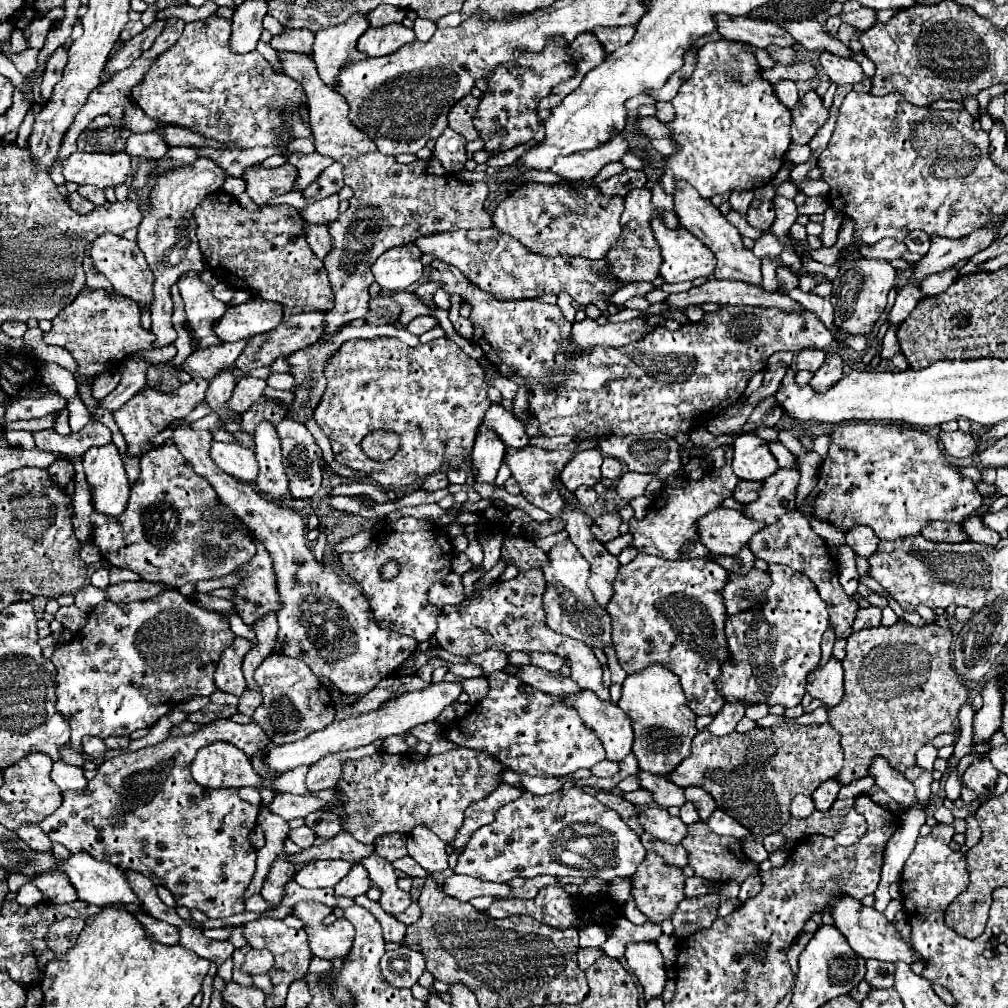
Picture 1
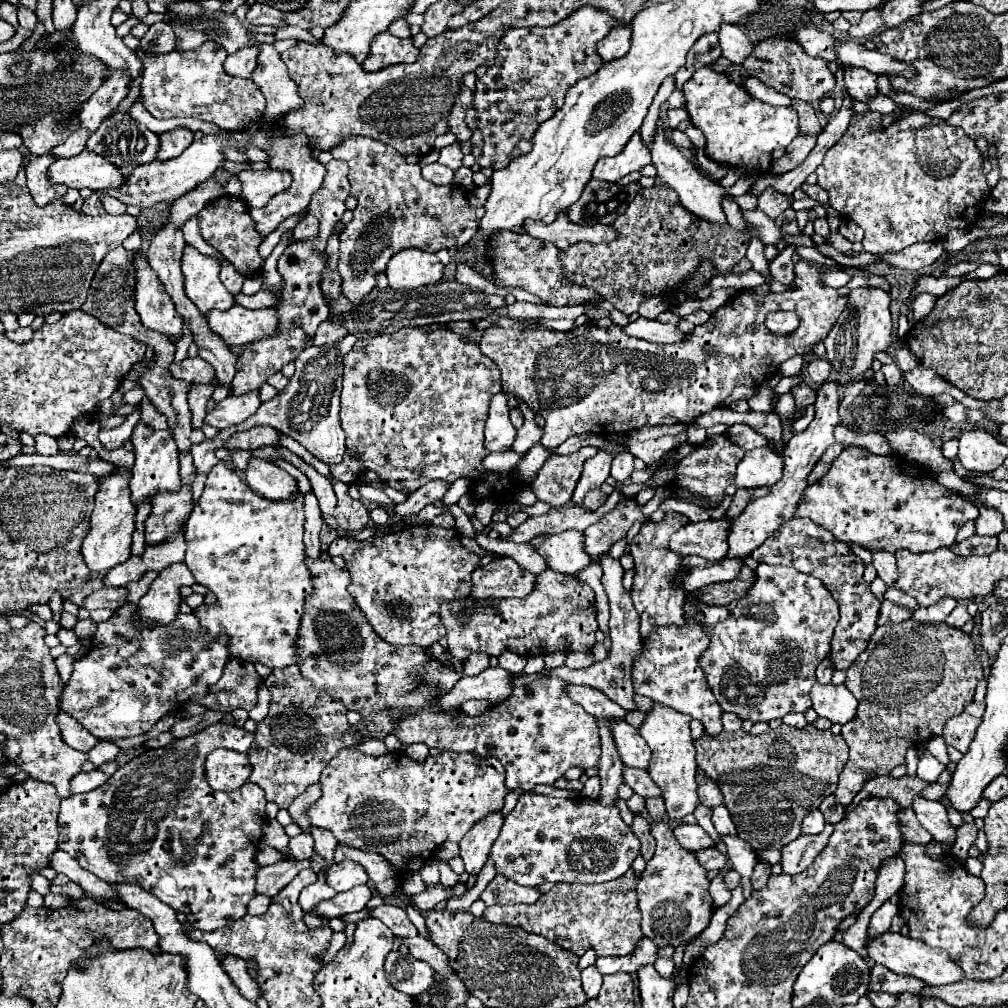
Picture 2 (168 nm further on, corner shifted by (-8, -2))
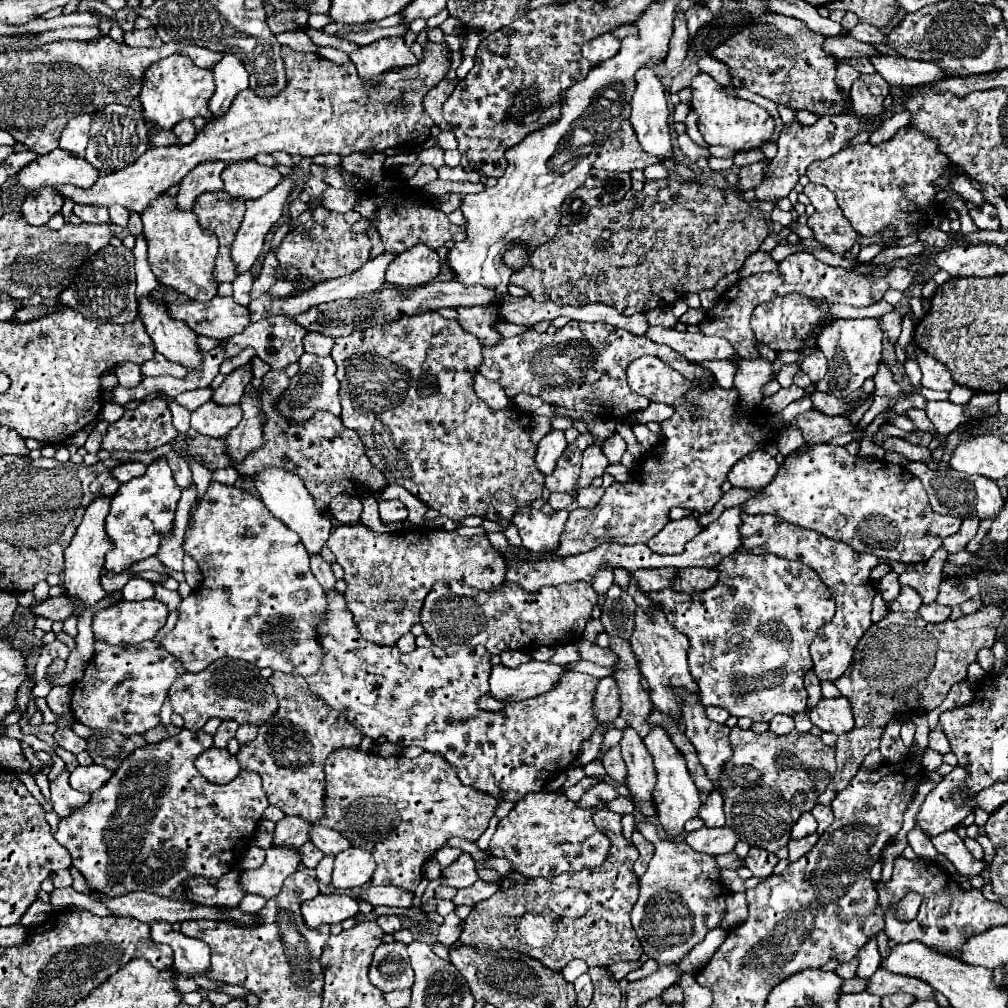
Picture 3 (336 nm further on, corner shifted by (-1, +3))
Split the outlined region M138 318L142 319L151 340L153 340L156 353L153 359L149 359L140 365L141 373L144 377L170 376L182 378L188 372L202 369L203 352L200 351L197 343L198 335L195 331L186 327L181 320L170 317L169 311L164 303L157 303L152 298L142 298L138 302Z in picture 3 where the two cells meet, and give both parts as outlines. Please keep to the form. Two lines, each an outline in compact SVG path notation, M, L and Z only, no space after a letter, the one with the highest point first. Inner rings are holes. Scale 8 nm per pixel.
M142 298L138 302L138 318L142 319L156 352L164 359L179 363L188 372L202 369L204 358L198 347L197 333L181 320L170 317L164 303Z
M154 353L153 359L149 359L140 365L141 373L144 377L170 376L175 378L185 377L188 373L187 368L179 363L168 361L163 355Z

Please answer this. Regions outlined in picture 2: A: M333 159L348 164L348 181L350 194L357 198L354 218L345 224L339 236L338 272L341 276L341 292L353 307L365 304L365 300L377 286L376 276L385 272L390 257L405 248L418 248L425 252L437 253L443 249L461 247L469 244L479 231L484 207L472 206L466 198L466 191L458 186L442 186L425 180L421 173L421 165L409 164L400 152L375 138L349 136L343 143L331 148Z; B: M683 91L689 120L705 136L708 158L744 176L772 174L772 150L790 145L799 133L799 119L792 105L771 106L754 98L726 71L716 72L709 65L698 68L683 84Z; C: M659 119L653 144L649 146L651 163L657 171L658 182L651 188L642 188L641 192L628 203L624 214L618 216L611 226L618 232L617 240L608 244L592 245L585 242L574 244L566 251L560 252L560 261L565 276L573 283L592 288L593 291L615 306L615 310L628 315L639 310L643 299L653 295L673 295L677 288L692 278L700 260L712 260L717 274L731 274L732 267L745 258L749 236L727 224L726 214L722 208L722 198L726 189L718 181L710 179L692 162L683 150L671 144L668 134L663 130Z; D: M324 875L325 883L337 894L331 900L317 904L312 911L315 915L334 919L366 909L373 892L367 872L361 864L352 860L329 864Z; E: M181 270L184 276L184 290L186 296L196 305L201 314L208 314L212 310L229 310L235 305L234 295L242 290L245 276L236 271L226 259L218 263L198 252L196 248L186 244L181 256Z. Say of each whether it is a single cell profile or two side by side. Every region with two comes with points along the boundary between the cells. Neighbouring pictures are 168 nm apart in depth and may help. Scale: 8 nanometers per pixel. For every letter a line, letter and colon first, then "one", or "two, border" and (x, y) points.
A: one
B: one
C: two, border (658, 182), (665, 183), (677, 195), (678, 201), (697, 217), (709, 223), (727, 224)
D: two, border (368, 883), (359, 883), (337, 893)
E: two, border (219, 263), (219, 279), (233, 295)

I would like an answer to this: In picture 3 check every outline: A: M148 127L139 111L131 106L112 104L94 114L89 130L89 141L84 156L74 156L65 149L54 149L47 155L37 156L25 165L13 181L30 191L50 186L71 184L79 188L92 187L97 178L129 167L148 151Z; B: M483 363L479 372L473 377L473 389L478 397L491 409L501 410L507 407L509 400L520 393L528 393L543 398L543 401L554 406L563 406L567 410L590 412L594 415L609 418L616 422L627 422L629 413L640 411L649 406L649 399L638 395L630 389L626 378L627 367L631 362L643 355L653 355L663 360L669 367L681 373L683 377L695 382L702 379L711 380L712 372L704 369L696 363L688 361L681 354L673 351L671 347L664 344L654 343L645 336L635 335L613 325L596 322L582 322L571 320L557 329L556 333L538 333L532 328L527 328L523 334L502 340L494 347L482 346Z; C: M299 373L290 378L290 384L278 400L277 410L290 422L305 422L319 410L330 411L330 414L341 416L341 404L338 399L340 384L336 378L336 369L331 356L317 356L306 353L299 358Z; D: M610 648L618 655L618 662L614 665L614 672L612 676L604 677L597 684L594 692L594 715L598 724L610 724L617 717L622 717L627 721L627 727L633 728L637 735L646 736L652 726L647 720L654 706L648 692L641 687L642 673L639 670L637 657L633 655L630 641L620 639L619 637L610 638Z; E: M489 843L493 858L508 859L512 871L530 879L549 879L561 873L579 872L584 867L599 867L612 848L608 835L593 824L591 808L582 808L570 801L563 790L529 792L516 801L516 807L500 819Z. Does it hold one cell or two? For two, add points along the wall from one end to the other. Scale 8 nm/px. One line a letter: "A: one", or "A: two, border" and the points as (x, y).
A: two, border (83, 157), (96, 168), (100, 175)
B: two, border (478, 373), (495, 381), (511, 398)
C: one
D: two, border (613, 676), (619, 692), (620, 716)
E: one

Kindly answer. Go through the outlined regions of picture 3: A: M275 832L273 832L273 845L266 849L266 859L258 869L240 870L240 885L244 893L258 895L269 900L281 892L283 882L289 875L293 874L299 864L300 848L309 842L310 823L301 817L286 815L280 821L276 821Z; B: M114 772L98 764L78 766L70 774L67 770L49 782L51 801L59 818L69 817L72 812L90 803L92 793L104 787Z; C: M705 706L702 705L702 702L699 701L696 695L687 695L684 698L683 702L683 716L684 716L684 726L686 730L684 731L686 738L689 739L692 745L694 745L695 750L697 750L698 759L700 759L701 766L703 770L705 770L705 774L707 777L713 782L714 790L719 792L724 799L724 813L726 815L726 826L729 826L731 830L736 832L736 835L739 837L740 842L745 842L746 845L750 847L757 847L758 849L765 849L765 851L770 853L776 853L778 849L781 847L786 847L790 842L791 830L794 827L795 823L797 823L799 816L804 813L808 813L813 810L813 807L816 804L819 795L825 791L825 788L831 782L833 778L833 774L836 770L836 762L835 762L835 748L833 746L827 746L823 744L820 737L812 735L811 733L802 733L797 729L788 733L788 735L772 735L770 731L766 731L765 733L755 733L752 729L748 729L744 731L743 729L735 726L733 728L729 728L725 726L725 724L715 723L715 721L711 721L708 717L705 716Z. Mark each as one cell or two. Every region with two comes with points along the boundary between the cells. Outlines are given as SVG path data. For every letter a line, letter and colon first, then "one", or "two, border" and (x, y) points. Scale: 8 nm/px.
A: two, border (272, 846), (287, 846), (299, 850)
B: two, border (70, 774), (68, 782), (74, 788), (80, 792), (91, 794)
C: two, border (731, 728), (728, 740), (732, 752), (719, 777), (723, 796)

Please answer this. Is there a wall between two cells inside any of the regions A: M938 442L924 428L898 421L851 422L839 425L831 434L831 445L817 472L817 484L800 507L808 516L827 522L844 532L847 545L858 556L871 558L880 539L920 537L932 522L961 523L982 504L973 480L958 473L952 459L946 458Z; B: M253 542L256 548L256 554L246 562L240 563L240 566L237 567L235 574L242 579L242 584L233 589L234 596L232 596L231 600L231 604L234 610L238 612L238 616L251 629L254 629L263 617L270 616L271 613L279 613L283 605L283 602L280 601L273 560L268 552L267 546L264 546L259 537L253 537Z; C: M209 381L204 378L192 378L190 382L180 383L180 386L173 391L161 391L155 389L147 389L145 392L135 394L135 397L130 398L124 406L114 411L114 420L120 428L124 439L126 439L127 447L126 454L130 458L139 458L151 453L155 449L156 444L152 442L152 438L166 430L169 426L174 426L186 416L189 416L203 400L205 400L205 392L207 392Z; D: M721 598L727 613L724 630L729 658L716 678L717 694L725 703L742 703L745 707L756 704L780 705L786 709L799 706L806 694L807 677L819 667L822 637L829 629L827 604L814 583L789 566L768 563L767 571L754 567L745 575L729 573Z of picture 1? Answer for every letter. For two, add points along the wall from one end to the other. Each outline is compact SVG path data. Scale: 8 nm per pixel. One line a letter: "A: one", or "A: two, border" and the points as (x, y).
A: two, border (845, 533), (856, 525), (862, 524), (867, 525), (879, 539)
B: one
C: one
D: two, border (767, 571), (771, 582), (764, 589), (764, 598), (753, 605), (727, 615)

